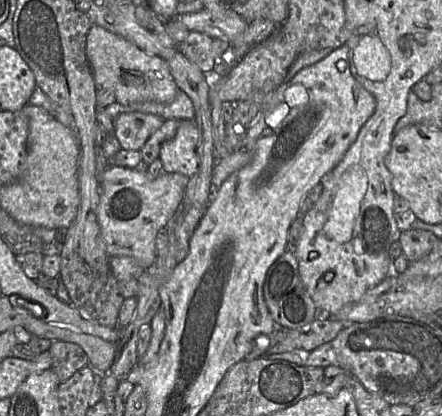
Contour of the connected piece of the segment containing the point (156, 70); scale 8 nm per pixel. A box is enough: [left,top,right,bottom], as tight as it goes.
[86,24,179,104]

